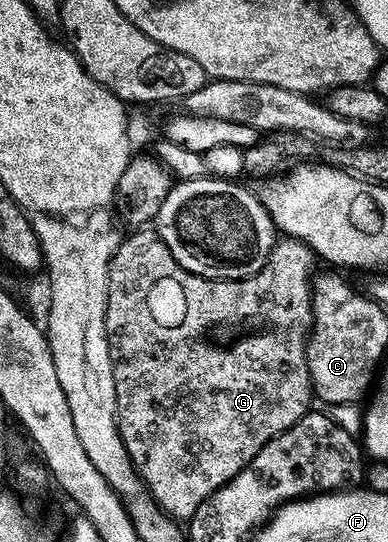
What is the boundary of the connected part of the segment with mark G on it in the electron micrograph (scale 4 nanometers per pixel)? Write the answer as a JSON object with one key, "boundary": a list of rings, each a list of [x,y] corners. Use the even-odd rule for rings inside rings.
{"boundary":[[[137,230],[118,243],[115,254],[109,263],[109,297],[107,298],[107,314],[105,315],[105,333],[107,334],[107,342],[109,343],[109,353],[111,354],[111,362],[113,363],[113,377],[115,378],[115,398],[117,399],[117,432],[123,438],[123,446],[127,448],[127,454],[131,458],[133,468],[138,476],[141,477],[141,483],[145,485],[150,496],[157,501],[170,518],[178,522],[188,522],[193,519],[195,510],[199,510],[199,506],[209,496],[214,496],[227,482],[231,482],[235,478],[235,474],[239,474],[249,465],[255,458],[255,454],[259,454],[259,450],[263,450],[263,446],[267,446],[267,442],[271,438],[275,438],[280,432],[285,432],[288,428],[293,428],[295,422],[299,422],[299,418],[303,418],[305,413],[310,411],[311,400],[313,396],[313,383],[311,382],[311,374],[307,364],[307,350],[305,345],[309,343],[309,330],[313,327],[313,277],[315,275],[315,255],[301,240],[291,240],[281,238],[274,243],[273,248],[269,251],[269,257],[265,265],[257,271],[256,276],[248,276],[242,280],[208,280],[202,276],[191,274],[183,266],[179,266],[179,262],[175,262],[175,258],[171,254],[171,250],[167,250],[165,243],[161,241],[161,237],[153,230]]]}

